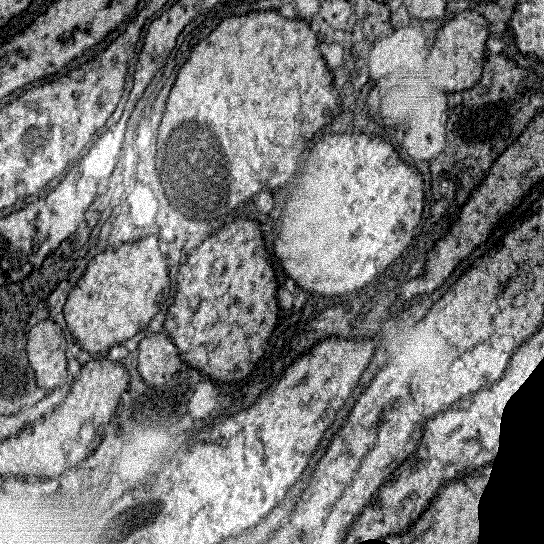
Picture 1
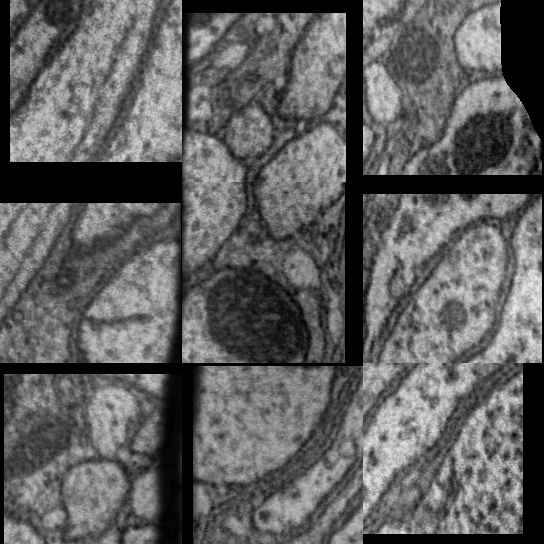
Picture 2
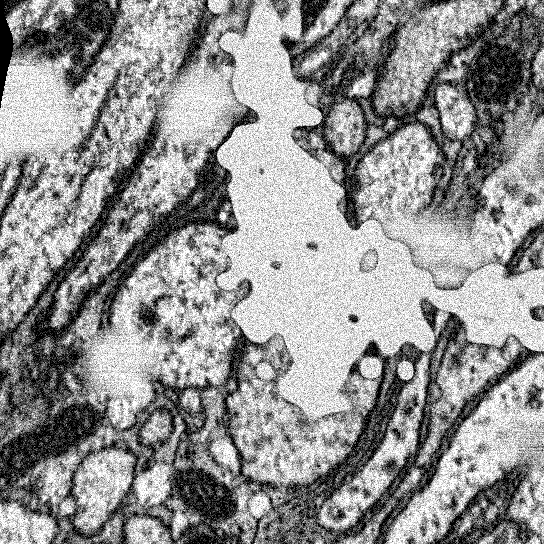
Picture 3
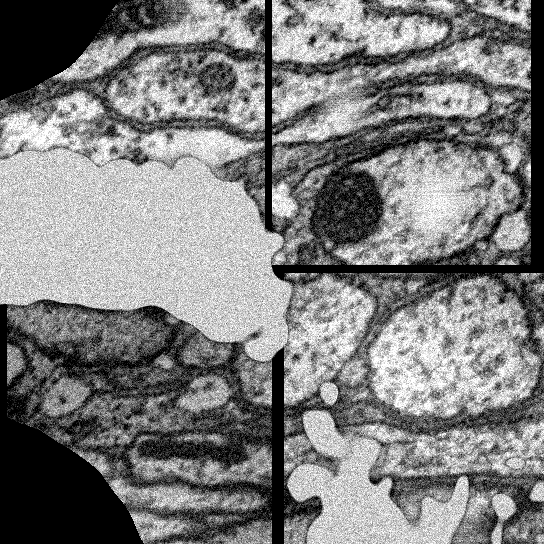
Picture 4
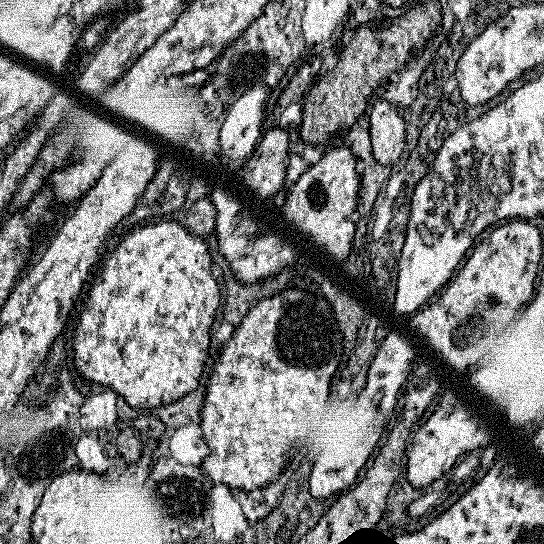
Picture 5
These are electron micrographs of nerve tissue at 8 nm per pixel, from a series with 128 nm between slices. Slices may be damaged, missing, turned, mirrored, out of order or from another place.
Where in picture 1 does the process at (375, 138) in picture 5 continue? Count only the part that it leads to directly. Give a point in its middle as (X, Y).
(45, 345)

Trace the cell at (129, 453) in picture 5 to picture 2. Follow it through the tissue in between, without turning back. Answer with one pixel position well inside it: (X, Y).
(151, 441)

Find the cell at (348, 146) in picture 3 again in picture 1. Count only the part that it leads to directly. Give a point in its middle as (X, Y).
(158, 356)

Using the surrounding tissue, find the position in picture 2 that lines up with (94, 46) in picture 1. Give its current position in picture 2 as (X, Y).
(397, 394)

